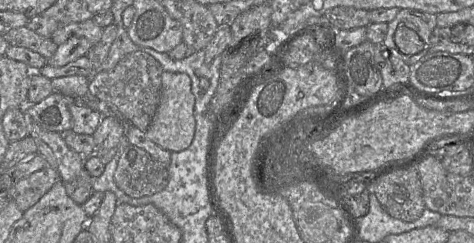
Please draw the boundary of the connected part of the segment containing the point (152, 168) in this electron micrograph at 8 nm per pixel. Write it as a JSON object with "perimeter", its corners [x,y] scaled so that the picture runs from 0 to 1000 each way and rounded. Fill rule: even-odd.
{"perimeter":[[[274,593],[255,630],[241,745],[270,807],[295,815],[346,782],[357,749],[357,708],[312,626]]]}

